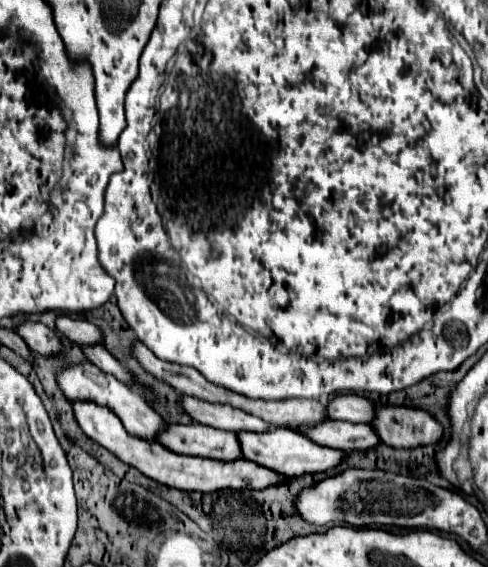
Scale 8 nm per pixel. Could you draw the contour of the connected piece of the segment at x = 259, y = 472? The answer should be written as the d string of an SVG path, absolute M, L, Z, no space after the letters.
M72 401L72 405L74 405L74 415L76 415L78 425L90 439L94 439L96 443L112 451L118 459L136 467L140 473L144 473L146 477L162 485L182 489L182 491L210 493L210 491L220 491L220 489L266 489L270 485L282 485L282 481L290 481L286 475L274 473L272 469L266 469L248 459L224 463L224 461L214 461L214 459L186 457L186 455L172 453L170 449L166 449L164 445L156 441L144 441L144 439L138 439L126 433L122 421L108 407L100 407L100 405L86 403L86 401Z

